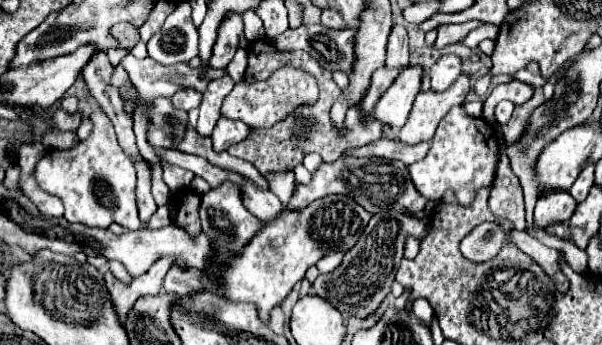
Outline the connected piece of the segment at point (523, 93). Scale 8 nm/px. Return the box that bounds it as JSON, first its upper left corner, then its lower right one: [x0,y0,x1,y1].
[483,80,533,122]

